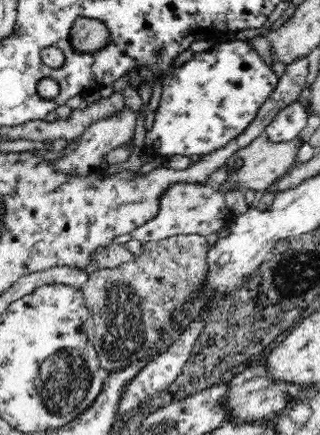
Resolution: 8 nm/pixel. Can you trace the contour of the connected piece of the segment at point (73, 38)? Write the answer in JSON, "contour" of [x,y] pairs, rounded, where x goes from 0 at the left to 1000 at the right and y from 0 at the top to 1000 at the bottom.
{"contour":[[[244,37],[219,69],[219,108],[244,122],[288,124],[344,97],[334,60],[303,41]]]}

